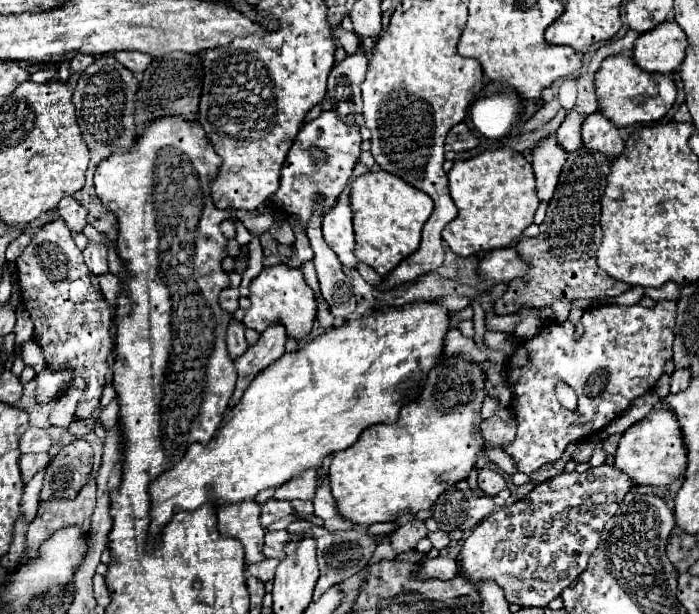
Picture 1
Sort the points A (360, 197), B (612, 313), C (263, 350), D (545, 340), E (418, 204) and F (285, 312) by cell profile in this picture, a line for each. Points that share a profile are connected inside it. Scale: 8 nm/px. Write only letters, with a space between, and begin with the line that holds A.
A E
B D
C
F

